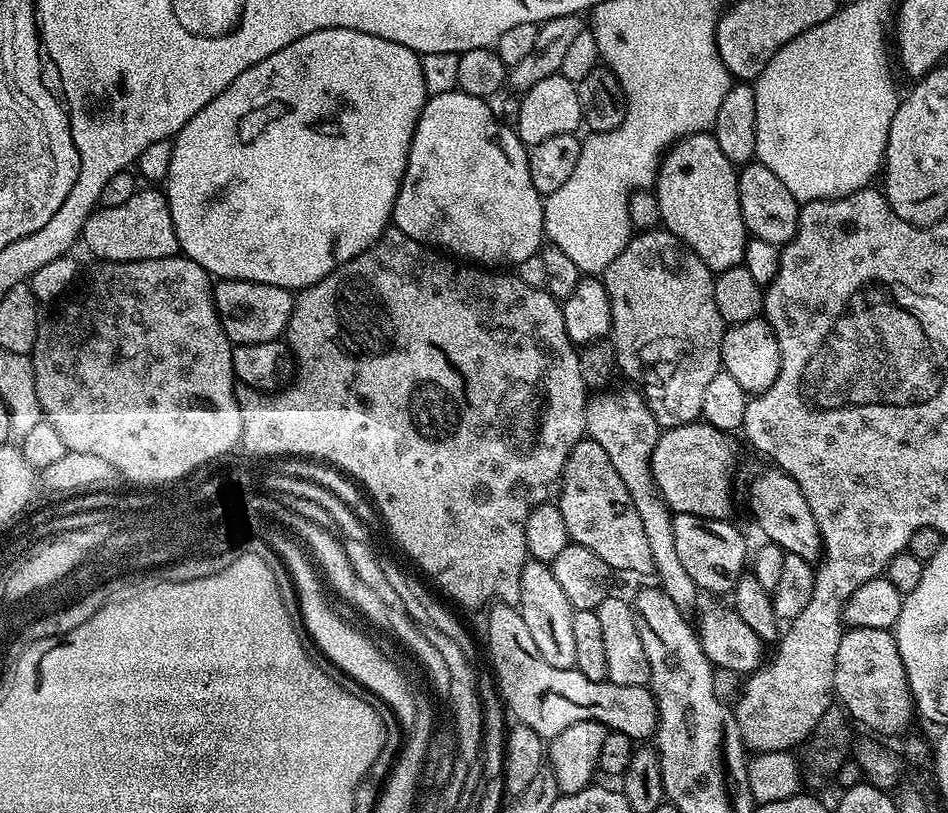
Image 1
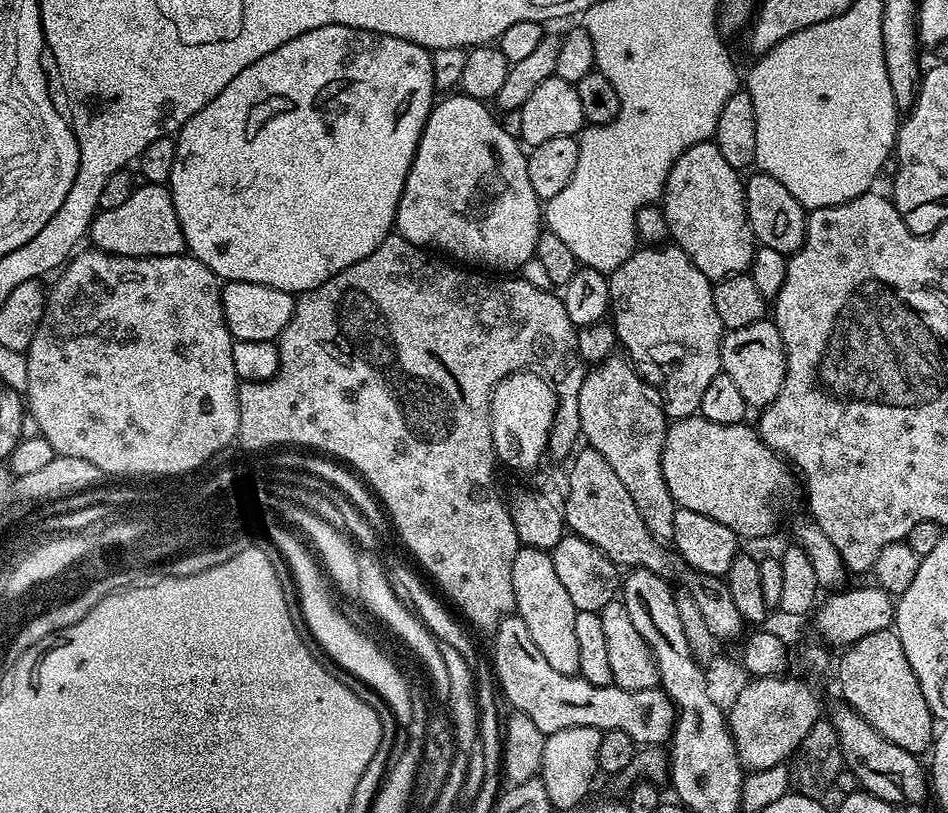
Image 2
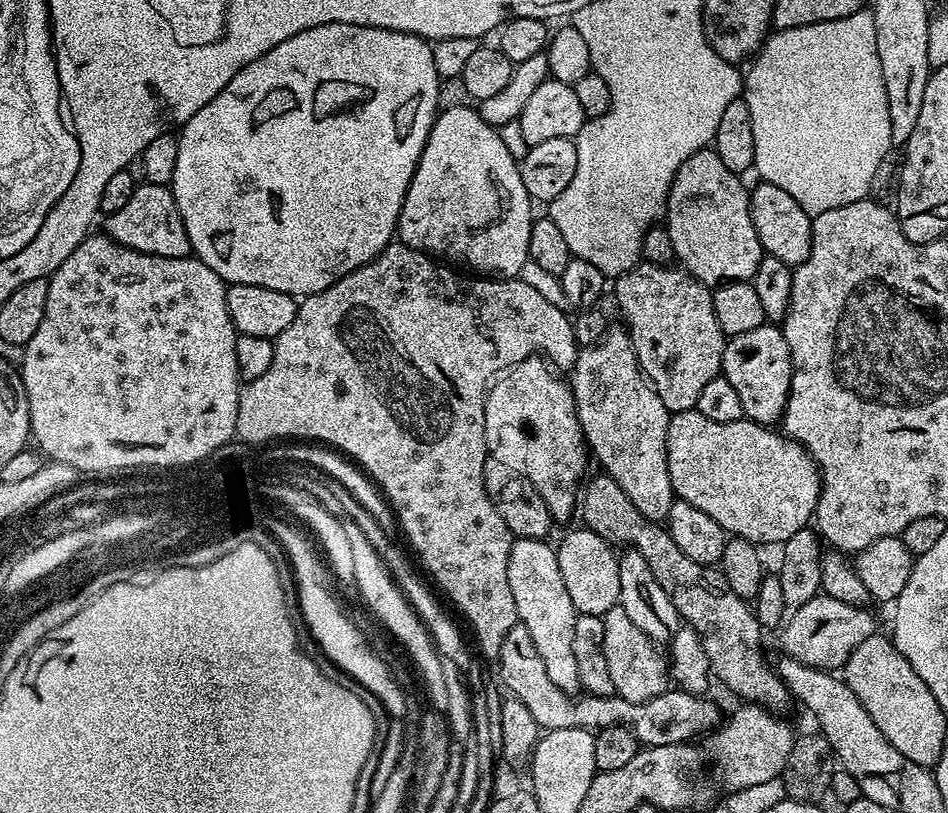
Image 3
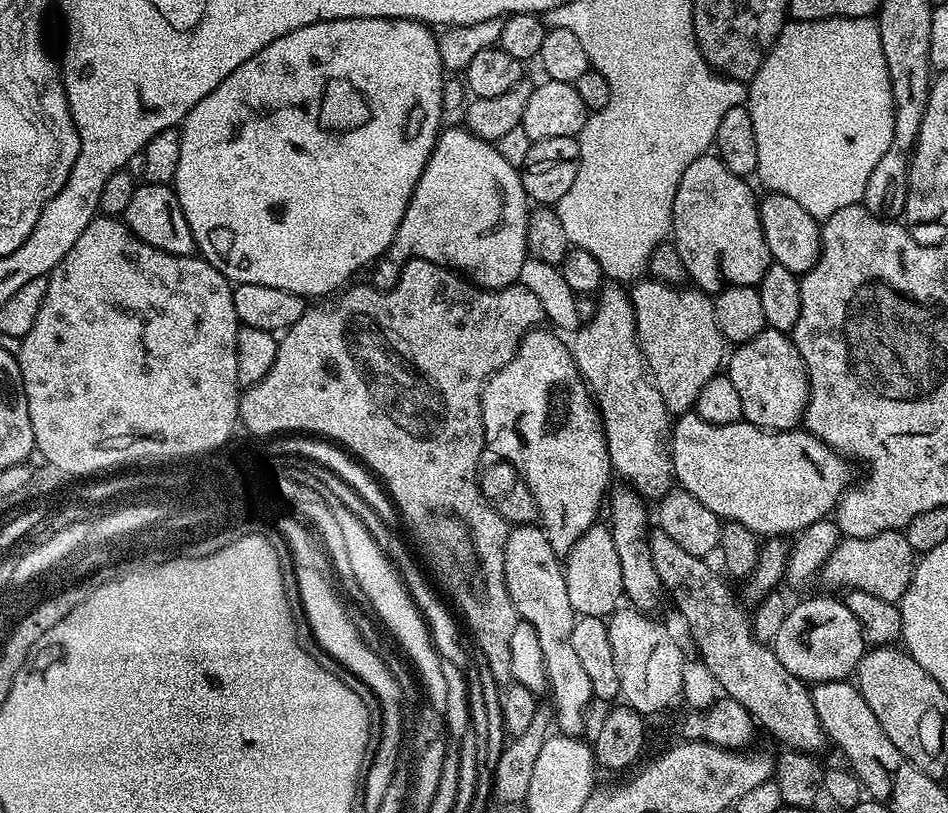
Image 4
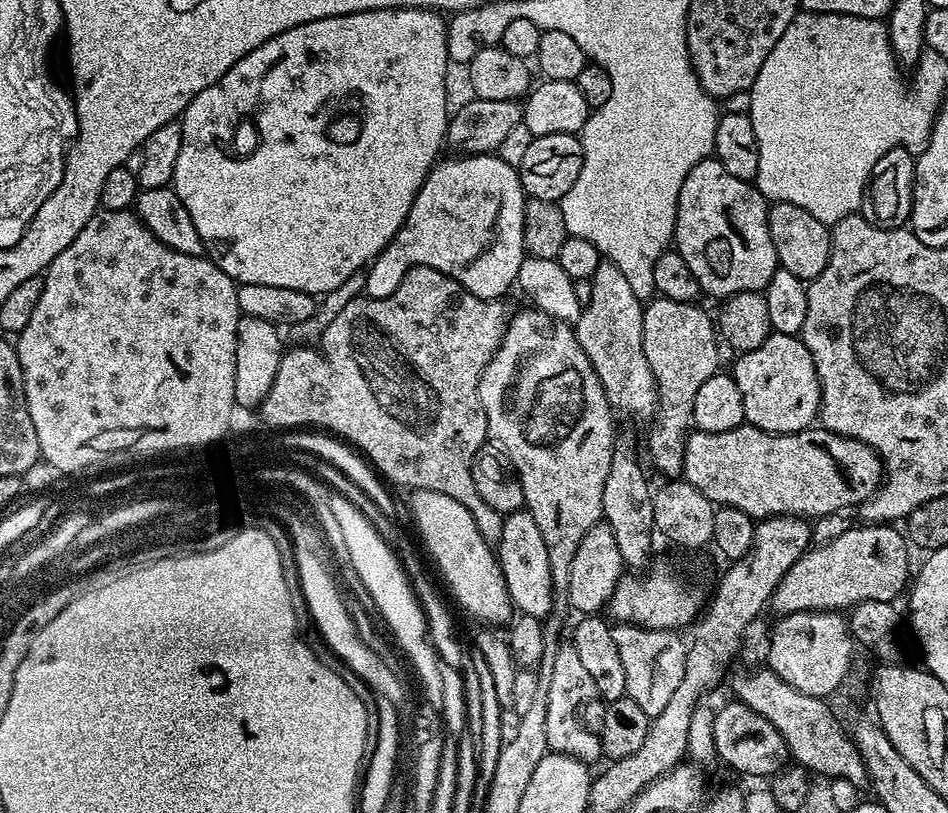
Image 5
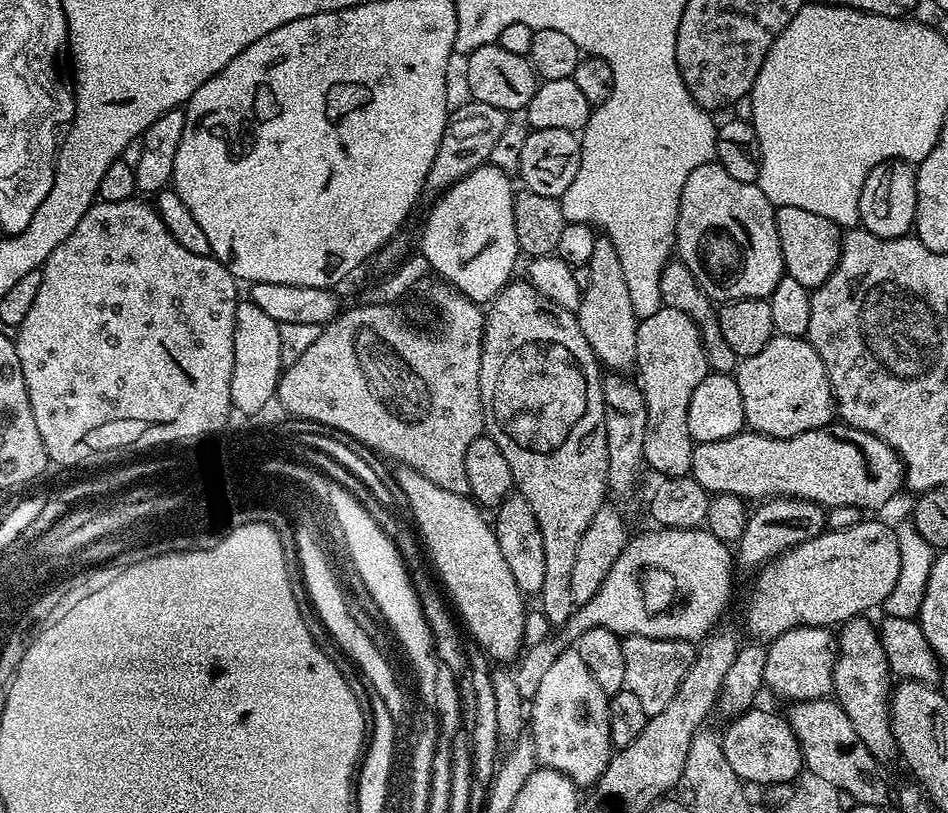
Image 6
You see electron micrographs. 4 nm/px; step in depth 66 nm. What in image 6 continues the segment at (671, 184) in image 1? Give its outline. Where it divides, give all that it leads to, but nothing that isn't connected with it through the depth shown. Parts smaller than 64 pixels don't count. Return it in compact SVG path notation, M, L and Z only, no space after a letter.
M719 162L703 164L690 170L690 178L686 178L686 186L682 186L682 198L676 223L676 247L678 259L686 266L694 278L706 290L706 294L714 302L741 300L742 298L758 298L763 300L771 296L774 286L786 274L782 258L782 242L778 242L778 226L776 225L776 208L762 194L759 183L738 182L738 178L730 178Z

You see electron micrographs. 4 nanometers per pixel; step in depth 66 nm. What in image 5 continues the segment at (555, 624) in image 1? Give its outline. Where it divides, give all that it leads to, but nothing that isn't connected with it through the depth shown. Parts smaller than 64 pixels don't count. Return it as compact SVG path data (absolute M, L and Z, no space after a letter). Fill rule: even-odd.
M527 510L509 512L504 516L498 541L498 559L513 609L525 616L547 617L552 610L550 561L546 554L546 542L542 542L542 534ZM560 646L555 649L556 657L552 660L552 678L549 686L549 702L546 709L546 742L549 749L572 756L575 760L593 762L601 759L600 738L595 731L584 728L584 720L580 715L591 700L597 699L594 678L582 666L578 659L578 650L571 646Z

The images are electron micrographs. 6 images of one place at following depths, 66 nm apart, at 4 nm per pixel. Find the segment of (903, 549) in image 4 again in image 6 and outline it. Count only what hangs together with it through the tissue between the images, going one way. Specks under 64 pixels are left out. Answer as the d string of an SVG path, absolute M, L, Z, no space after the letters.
M861 519L859 524L846 530L833 532L825 530L819 536L801 544L795 544L774 560L769 560L759 569L756 589L748 600L748 613L744 620L748 623L749 637L760 642L771 642L786 630L795 628L827 628L845 624L861 614L871 613L871 608L883 605L887 596L898 582L899 567L902 566L898 540L893 525L880 520Z

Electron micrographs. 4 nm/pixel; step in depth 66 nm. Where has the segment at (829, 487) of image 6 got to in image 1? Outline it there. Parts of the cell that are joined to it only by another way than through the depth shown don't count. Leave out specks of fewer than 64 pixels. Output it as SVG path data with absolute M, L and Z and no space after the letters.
M703 422L661 431L652 455L652 477L673 513L694 514L711 520L728 520L732 512L732 471L736 444L731 435Z

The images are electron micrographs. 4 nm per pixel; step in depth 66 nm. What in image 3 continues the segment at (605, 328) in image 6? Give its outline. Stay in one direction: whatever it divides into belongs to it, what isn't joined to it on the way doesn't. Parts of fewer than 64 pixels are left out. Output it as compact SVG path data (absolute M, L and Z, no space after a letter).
M609 330L604 337L588 347L581 347L576 353L576 367L570 372L570 387L572 396L576 399L576 412L580 418L580 428L584 431L584 438L591 455L601 464L603 471L638 506L638 510L653 522L667 521L670 506L674 499L670 470L668 469L668 455L666 454L666 434L668 433L668 407L658 398L655 388L640 370L640 360L632 345L627 331Z

